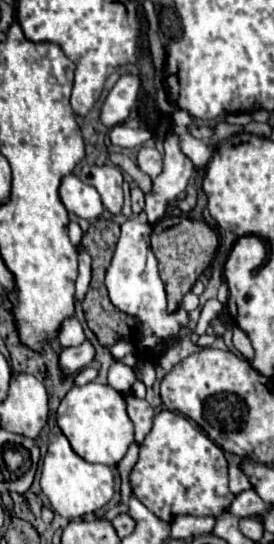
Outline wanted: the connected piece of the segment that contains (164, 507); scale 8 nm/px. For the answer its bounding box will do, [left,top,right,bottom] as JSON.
[130,410,234,522]

